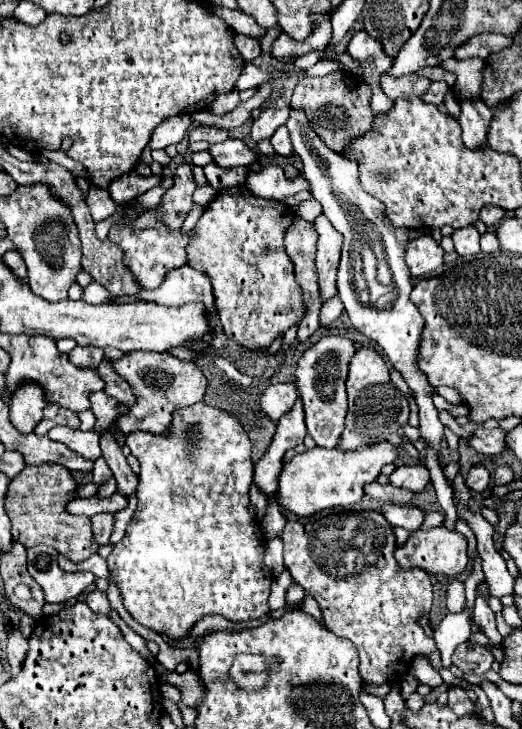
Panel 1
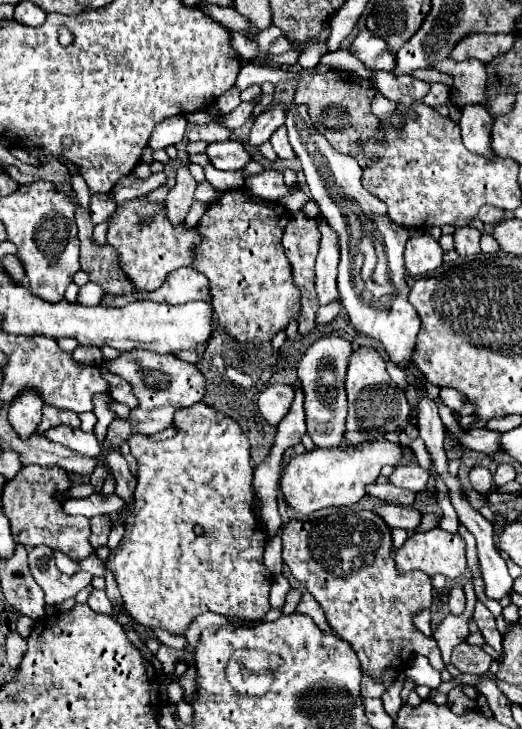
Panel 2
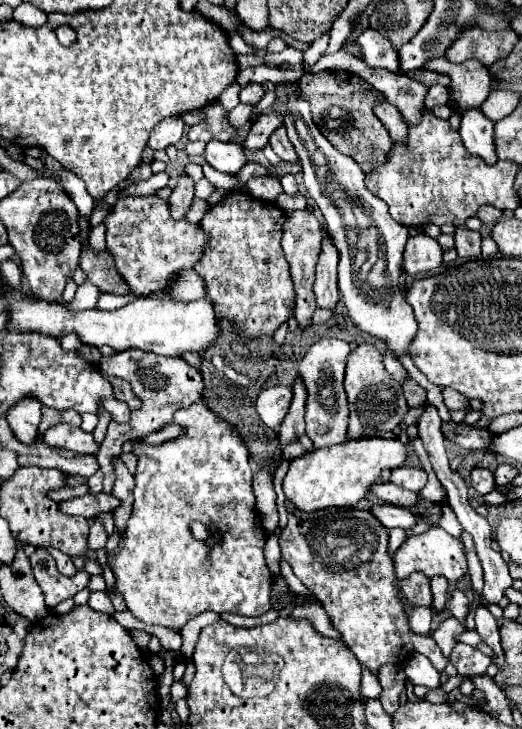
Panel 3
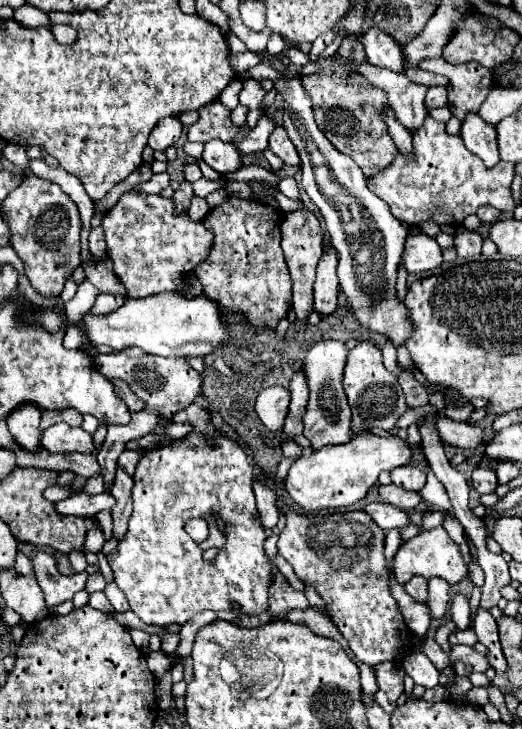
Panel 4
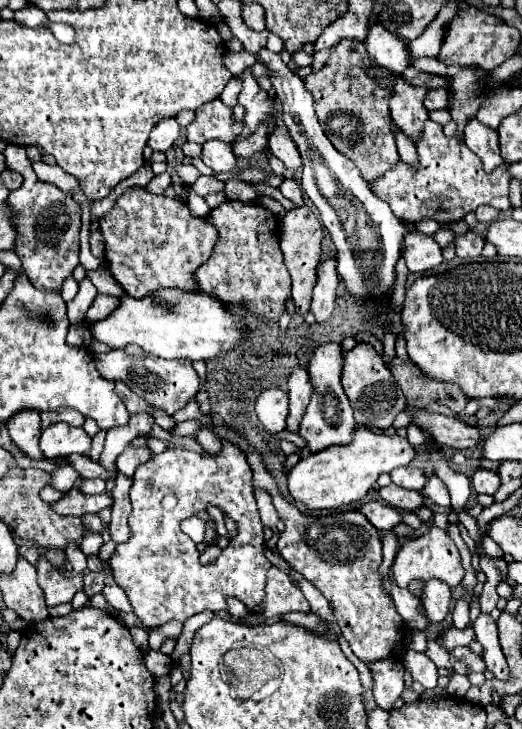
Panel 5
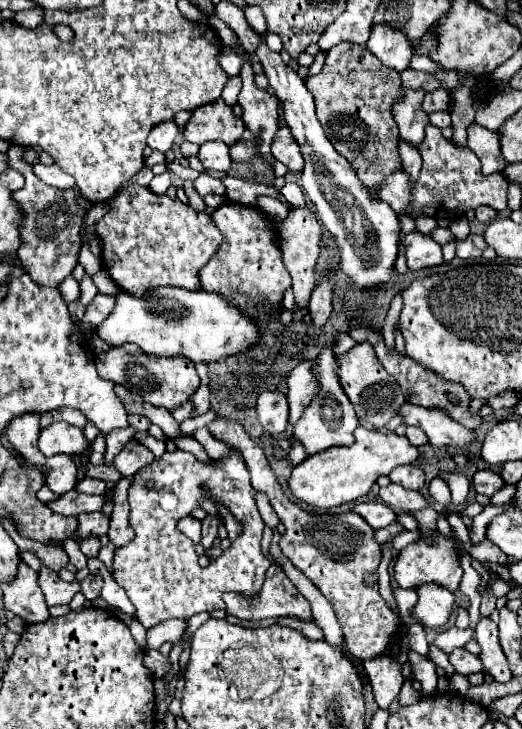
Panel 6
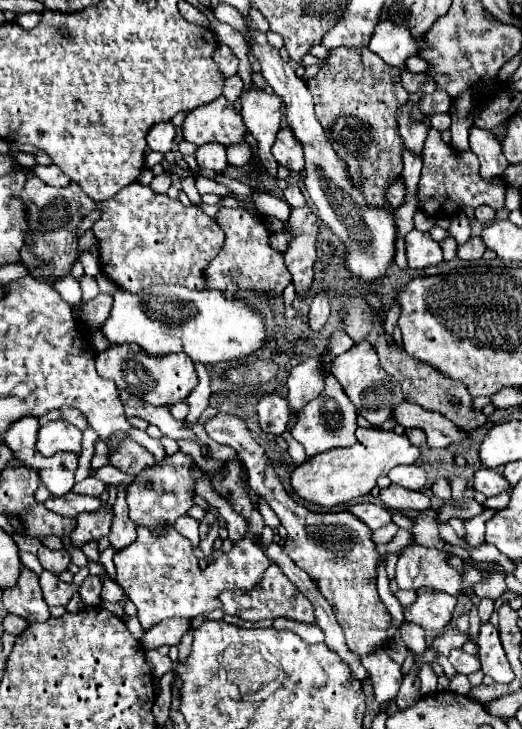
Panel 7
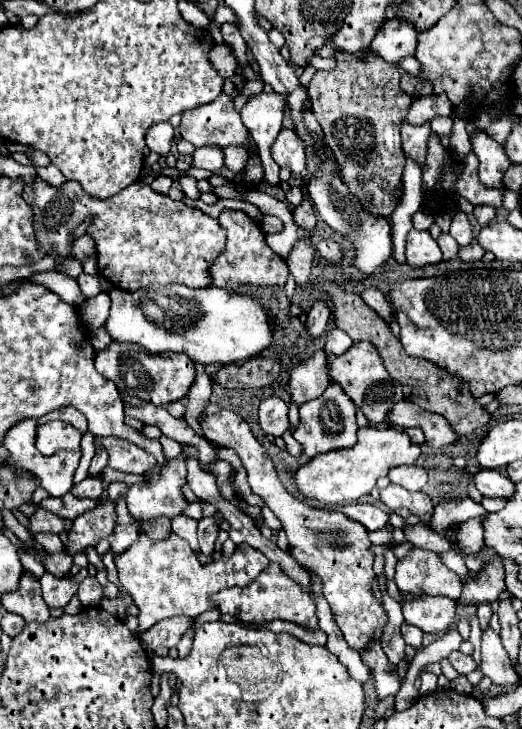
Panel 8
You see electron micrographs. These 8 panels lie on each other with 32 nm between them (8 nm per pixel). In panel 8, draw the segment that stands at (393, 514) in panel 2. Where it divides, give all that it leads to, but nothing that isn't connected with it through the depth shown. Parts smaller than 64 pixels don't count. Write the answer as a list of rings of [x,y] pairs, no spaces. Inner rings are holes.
[[[368,502],[350,504],[350,506],[342,506],[340,510],[352,516],[354,520],[360,520],[360,524],[364,524],[368,530],[378,530],[388,524],[388,512],[376,504],[368,504]]]

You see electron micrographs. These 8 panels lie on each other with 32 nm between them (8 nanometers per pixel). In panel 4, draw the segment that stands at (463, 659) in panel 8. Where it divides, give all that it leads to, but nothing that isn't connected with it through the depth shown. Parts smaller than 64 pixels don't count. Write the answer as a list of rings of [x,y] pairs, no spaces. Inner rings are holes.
[[[454,646],[450,652],[450,662],[458,676],[468,676],[472,672],[486,672],[490,666],[488,658],[476,652],[472,646]]]

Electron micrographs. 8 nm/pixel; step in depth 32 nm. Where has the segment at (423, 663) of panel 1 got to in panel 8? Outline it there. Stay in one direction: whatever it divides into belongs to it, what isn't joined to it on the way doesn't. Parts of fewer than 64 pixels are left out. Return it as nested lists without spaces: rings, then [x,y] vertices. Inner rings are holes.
[[[422,670],[420,672],[420,680],[422,680],[422,686],[420,686],[420,694],[430,694],[436,690],[436,680],[438,676],[428,672],[428,670]]]

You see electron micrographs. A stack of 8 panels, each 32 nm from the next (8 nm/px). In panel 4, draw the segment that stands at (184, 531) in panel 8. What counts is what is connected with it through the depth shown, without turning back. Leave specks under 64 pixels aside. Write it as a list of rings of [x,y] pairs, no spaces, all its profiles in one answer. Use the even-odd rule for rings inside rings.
[[[190,520],[186,524],[186,530],[196,542],[204,542],[208,538],[208,524],[206,524],[206,520]]]

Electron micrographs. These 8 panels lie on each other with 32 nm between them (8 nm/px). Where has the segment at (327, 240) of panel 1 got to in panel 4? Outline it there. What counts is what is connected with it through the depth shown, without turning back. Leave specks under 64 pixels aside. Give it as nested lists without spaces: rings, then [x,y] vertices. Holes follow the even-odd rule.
[[[326,248],[318,268],[316,268],[316,284],[314,284],[314,310],[322,314],[332,314],[338,306],[338,278],[336,278],[338,256],[334,248]]]

